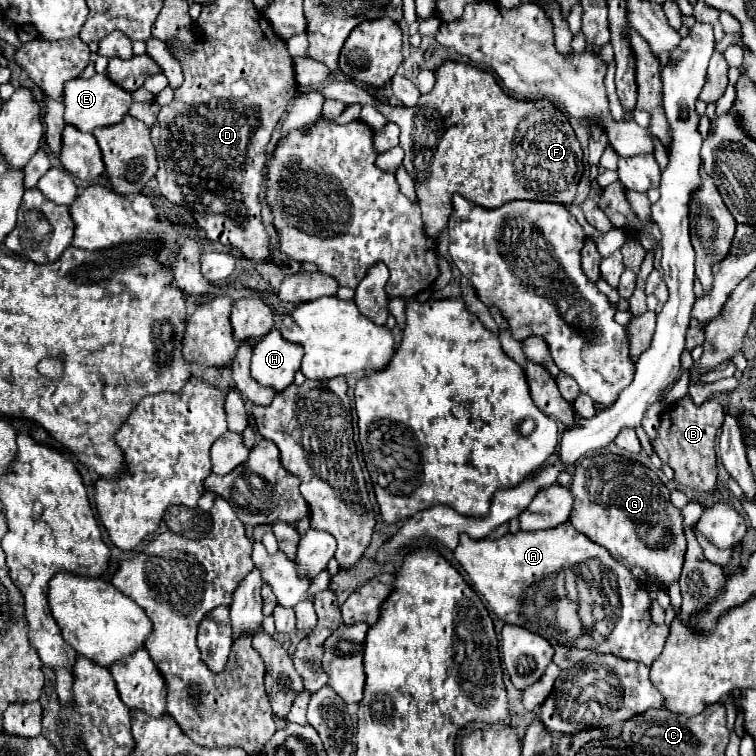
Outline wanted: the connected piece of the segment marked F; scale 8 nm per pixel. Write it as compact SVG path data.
M446 61L436 71L436 87L422 95L418 107L390 107L380 103L378 111L384 113L388 121L398 123L400 147L406 151L404 169L414 179L418 205L422 209L422 221L426 233L434 239L440 237L442 229L452 215L452 195L460 193L472 203L494 209L502 207L514 199L536 201L538 191L542 191L542 201L554 203L572 203L576 195L576 185L582 177L582 149L574 135L574 129L568 123L568 117L552 105L548 99L538 101L516 101L508 97L492 73Z

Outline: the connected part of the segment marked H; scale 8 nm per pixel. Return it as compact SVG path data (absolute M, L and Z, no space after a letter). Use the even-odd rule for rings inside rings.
M274 327L254 347L252 355L252 377L258 383L270 385L276 391L284 391L294 383L294 375L302 363L302 345L282 337L280 329Z

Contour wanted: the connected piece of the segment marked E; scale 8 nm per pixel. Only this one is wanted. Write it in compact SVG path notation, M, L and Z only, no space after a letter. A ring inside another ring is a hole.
M96 73L90 79L72 79L64 87L64 105L66 105L64 119L66 119L66 123L70 123L86 133L94 131L96 127L108 127L108 125L120 123L128 115L132 103L134 103L132 93L122 89L120 85L116 85L106 73L104 75Z

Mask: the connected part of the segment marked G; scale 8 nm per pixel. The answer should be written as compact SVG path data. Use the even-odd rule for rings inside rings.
M620 455L584 457L574 473L570 491L576 499L570 521L578 531L606 547L628 569L642 567L664 585L680 579L686 553L682 509L672 505L670 489L652 469Z

